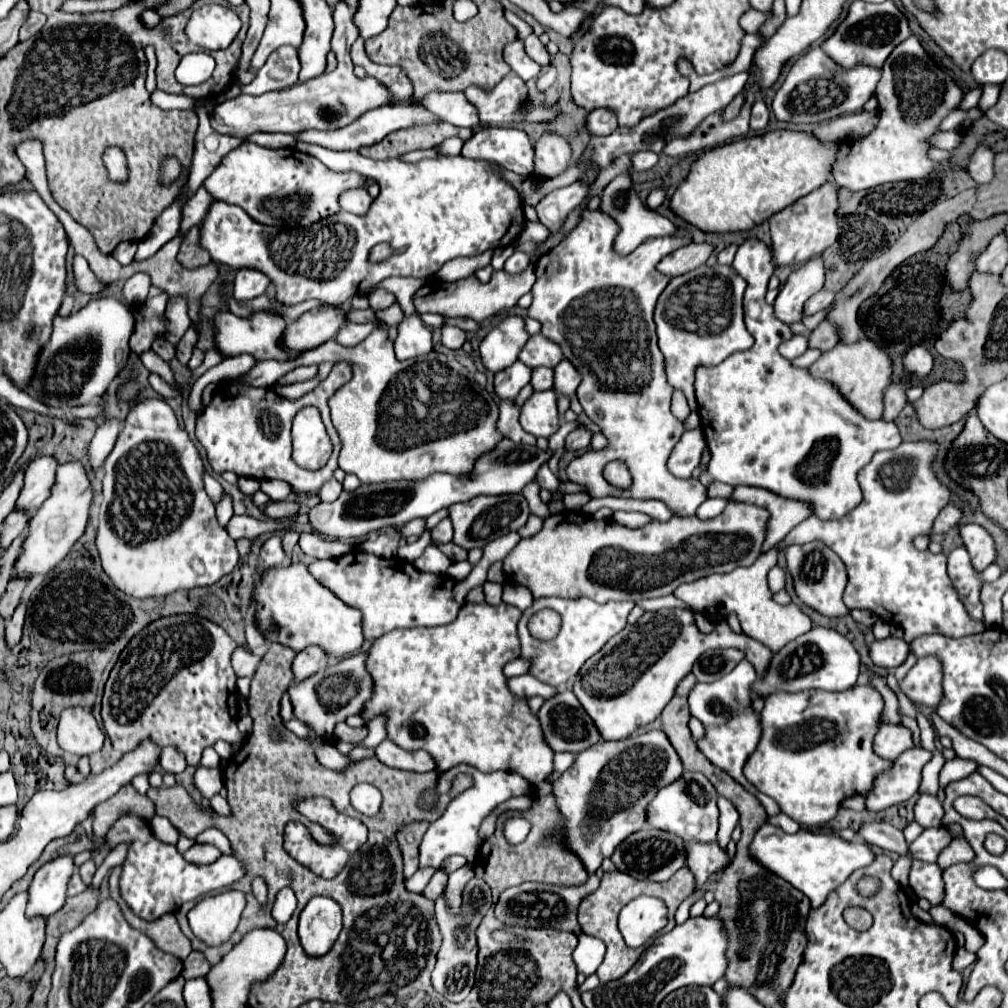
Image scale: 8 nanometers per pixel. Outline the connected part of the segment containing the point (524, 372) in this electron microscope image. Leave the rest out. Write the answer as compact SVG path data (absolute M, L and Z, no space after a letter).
M515 362L513 366L505 368L503 372L497 372L495 376L495 392L501 400L515 400L517 394L525 384L529 384L531 368L527 368L523 362Z

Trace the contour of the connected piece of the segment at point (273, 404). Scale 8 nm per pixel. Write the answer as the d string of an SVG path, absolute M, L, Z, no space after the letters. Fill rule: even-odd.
M339 362L339 372L331 372L329 378L305 394L303 398L289 400L273 392L271 388L249 388L235 384L233 380L225 380L219 384L219 388L213 394L211 404L205 408L205 412L197 418L195 436L201 442L201 446L207 450L207 460L215 472L231 470L237 476L247 478L277 478L291 486L293 494L297 496L317 496L319 488L333 478L333 472L337 470L337 456L341 450L341 440L329 420L329 406L327 400L335 390L339 390L343 384L351 380L351 364ZM303 406L317 406L323 422L327 426L327 434L333 442L333 456L329 460L329 466L321 468L319 472L301 470L291 460L291 422L295 414Z

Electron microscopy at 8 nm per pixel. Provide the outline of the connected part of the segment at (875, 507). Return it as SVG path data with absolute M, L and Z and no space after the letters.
M903 442L897 450L883 450L873 456L873 462L865 466L859 474L861 490L863 490L863 502L845 514L845 518L839 520L819 520L809 516L807 520L799 522L781 542L781 548L787 548L791 544L807 544L813 540L819 540L827 544L839 558L843 560L847 568L847 588L845 588L845 604L849 610L861 608L861 610L871 610L879 618L893 622L903 628L905 636L903 640L909 644L919 636L925 634L943 634L951 638L961 638L967 634L977 634L985 630L983 622L975 622L969 618L965 612L965 606L957 598L957 592L947 576L947 556L945 554L931 554L921 552L913 546L913 538L919 534L929 534L933 528L935 518L939 512L949 504L949 490L943 486L935 472L931 470L931 464L937 454L937 444L935 442Z

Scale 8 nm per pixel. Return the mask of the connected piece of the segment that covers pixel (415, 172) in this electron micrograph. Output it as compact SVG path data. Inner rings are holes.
M297 142L301 152L307 152L327 164L331 170L355 171L379 182L381 192L373 200L369 212L365 216L355 216L351 212L337 212L331 218L323 218L311 226L299 226L295 230L279 230L275 226L267 226L255 222L243 208L213 202L203 224L201 224L201 246L209 250L215 262L227 264L235 270L253 268L263 272L273 284L277 300L285 306L293 306L303 300L319 298L325 304L341 304L353 294L357 294L361 282L363 292L377 282L389 276L413 276L413 278L429 278L433 276L445 262L459 256L475 256L483 254L489 248L505 248L517 240L521 228L525 226L523 204L519 192L501 178L501 166L497 162L473 160L465 156L439 156L427 158L417 164L401 162L401 160L377 160L363 157L358 152L335 152L321 148L317 144ZM387 242L395 254L391 254L383 262L371 262L369 252L375 244Z

